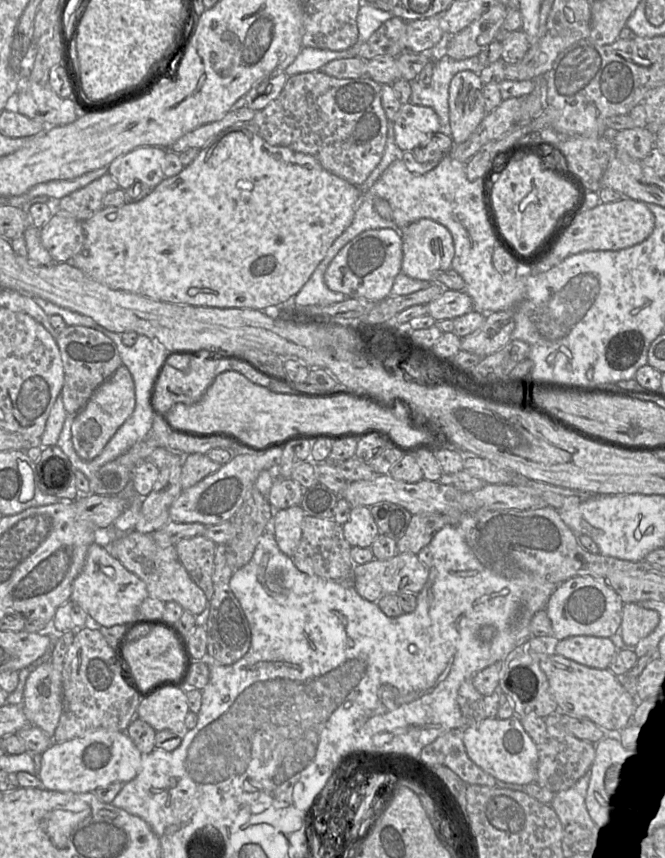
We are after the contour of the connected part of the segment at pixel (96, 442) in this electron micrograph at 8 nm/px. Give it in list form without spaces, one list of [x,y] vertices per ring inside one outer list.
[[[121,365],[92,394],[85,406],[75,416],[72,427],[72,443],[76,453],[85,461],[97,457],[135,408],[135,387],[128,368]]]

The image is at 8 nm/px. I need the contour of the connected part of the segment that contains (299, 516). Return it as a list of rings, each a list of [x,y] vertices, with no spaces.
[[[299,505],[274,512],[274,537],[281,552],[289,557],[294,555],[299,545],[304,516]]]

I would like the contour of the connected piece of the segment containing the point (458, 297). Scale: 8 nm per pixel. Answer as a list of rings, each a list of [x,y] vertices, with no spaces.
[[[446,290],[428,304],[429,315],[435,321],[454,319],[474,309],[473,300],[465,291]]]

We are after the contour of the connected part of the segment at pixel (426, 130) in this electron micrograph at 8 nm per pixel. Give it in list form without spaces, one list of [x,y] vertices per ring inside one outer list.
[[[406,103],[394,122],[395,141],[403,152],[427,144],[441,130],[437,113],[430,107]]]

